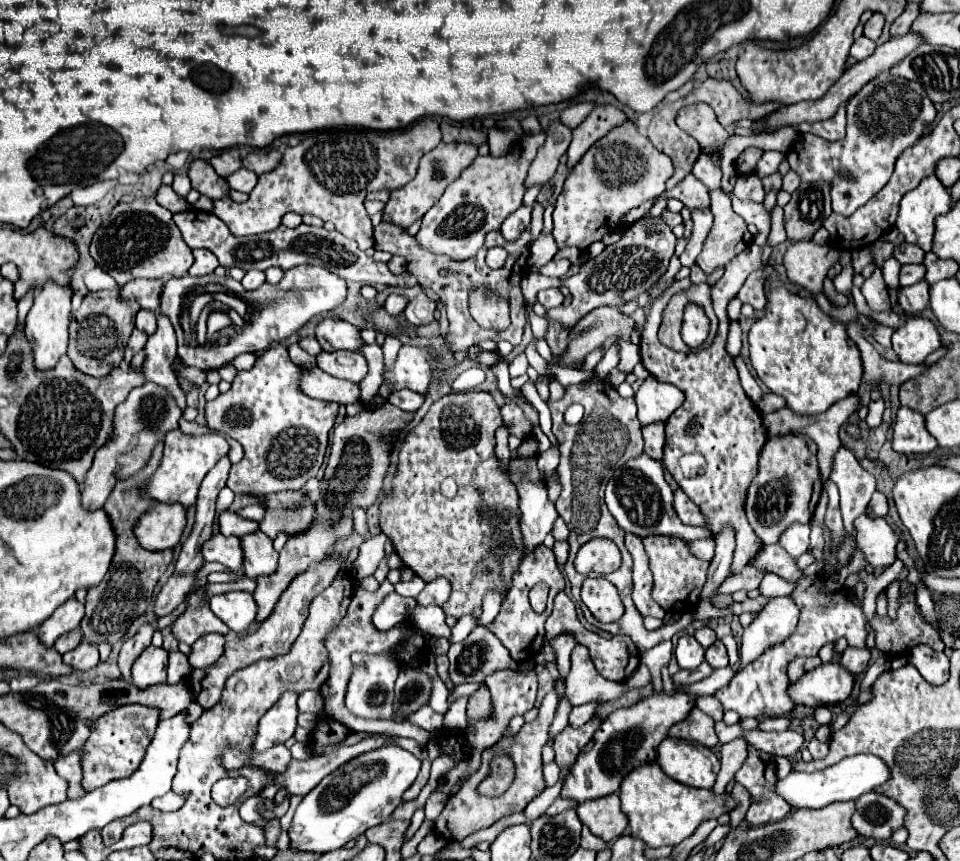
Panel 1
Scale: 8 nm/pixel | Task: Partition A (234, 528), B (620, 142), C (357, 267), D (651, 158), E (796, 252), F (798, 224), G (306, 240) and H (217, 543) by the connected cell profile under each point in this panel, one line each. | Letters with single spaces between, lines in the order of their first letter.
A
B D
C G
E
F
H

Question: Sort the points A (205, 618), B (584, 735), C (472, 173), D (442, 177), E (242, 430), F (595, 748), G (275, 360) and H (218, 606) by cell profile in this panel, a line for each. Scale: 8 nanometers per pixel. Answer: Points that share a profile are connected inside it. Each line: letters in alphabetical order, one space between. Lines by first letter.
A
B
C
D
E G
F
H

